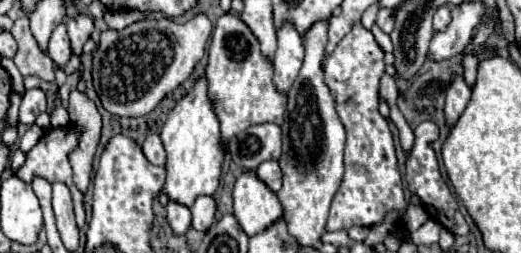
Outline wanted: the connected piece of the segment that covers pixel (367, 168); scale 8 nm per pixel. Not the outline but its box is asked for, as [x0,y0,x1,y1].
[323,21,407,231]

